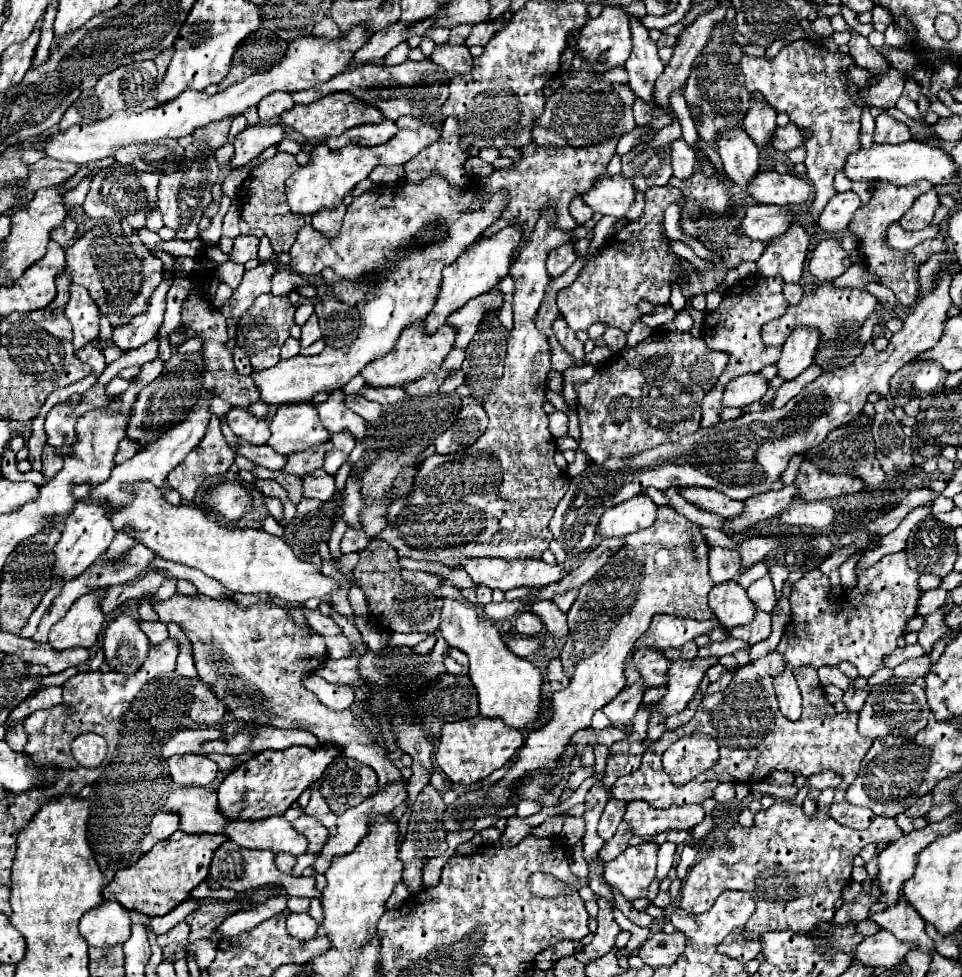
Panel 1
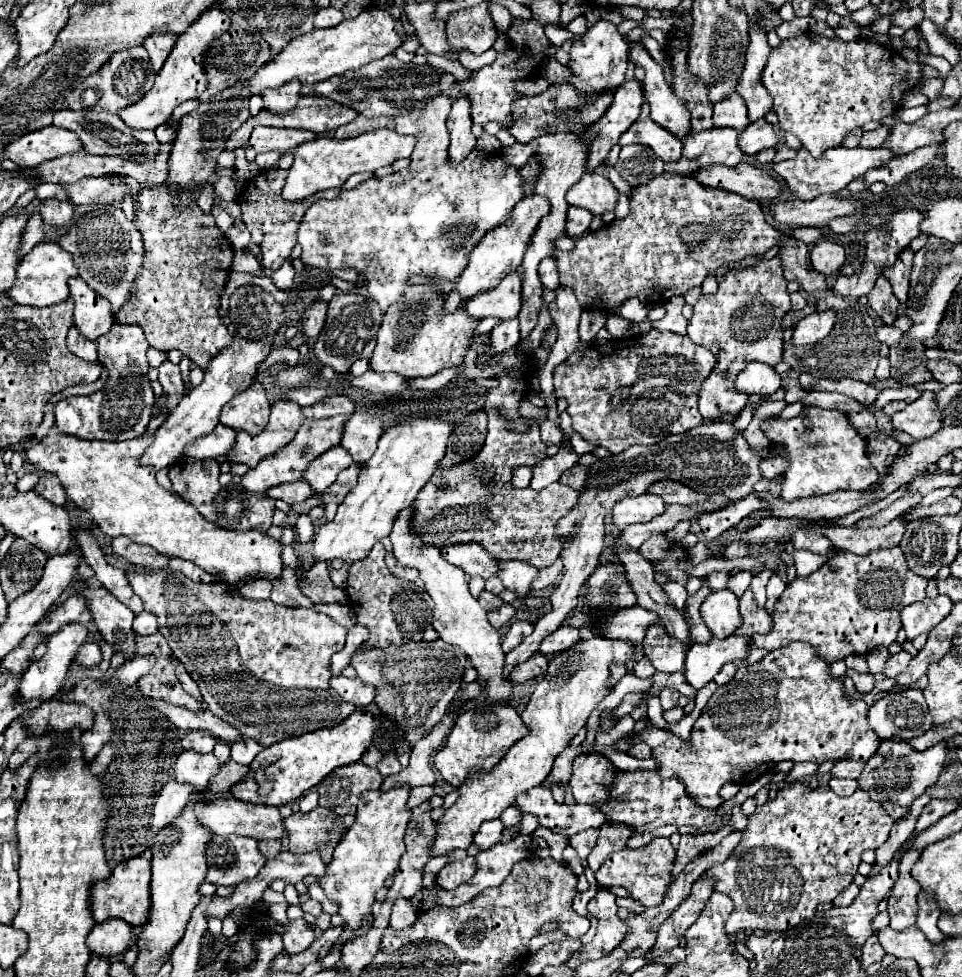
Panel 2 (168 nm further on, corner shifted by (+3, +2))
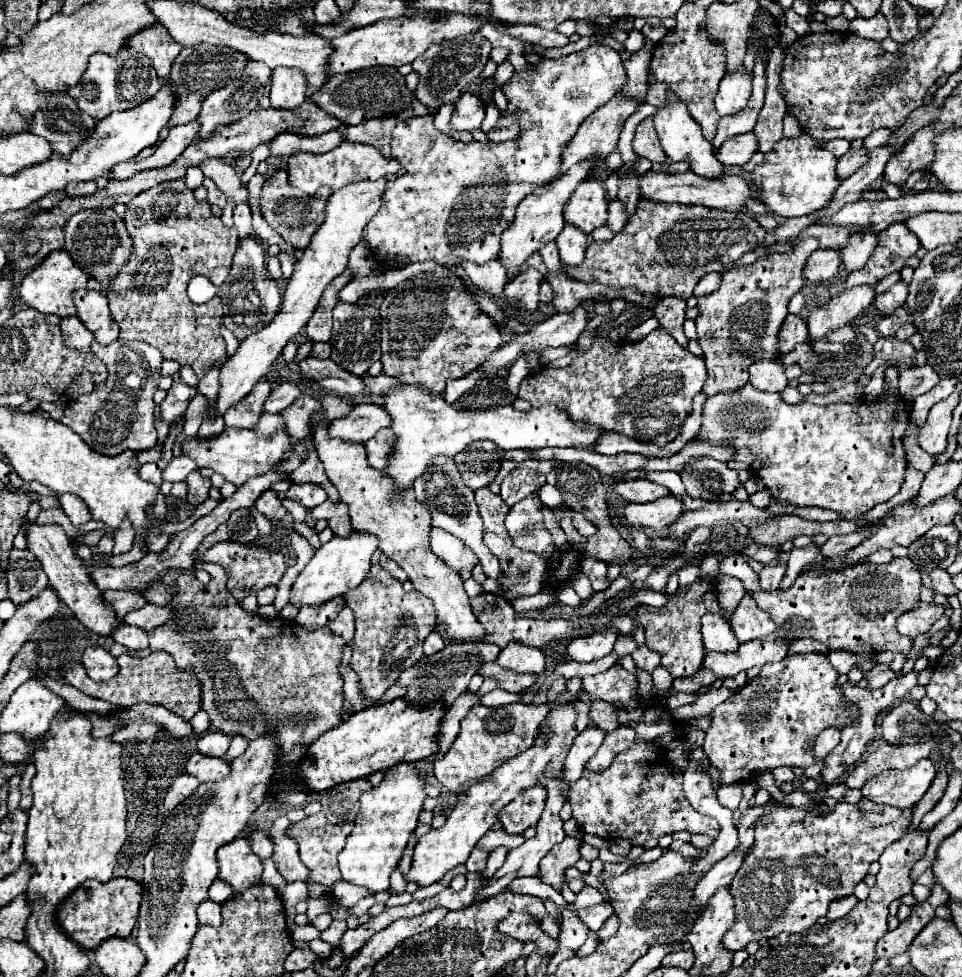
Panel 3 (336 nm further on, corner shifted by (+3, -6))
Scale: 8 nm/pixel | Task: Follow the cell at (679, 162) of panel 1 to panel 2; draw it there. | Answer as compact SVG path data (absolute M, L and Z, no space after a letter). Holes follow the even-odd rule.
M643 104L639 120L635 120L631 124L631 128L625 134L621 134L619 144L621 146L627 146L627 144L645 144L645 146L653 148L653 152L663 162L677 162L677 158L681 158L681 150L683 150L681 138L669 134L665 128L657 126L649 118L649 104Z

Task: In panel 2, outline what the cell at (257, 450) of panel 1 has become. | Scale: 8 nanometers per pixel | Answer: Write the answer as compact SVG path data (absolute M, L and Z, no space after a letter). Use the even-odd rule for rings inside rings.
M217 424L213 434L205 436L205 438L199 438L195 444L187 446L185 456L187 458L201 458L201 460L217 458L217 456L227 454L233 448L235 440L237 440L237 430L227 428L223 424Z

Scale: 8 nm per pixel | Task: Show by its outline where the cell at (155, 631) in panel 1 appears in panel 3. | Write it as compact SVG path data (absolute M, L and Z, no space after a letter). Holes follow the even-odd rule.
M119 624L117 630L113 630L111 638L125 646L127 650L145 650L149 646L149 638L147 632L137 628L137 626L129 626L129 624Z

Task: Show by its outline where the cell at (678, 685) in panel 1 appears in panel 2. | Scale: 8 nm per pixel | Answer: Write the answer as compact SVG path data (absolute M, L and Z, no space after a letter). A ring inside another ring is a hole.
M729 636L729 638L713 638L707 644L691 644L685 656L685 680L695 690L703 688L723 664L733 660L743 660L747 656L747 638Z

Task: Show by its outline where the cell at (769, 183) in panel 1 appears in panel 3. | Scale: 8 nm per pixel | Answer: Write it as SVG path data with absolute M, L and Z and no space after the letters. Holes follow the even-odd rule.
M653 172L645 174L639 182L639 196L649 200L649 202L679 202L679 204L699 204L699 206L709 206L709 208L721 208L729 212L737 212L745 206L747 198L753 198L755 192L751 190L749 182L743 180L741 176L729 174L717 180L707 180L701 178L693 172L683 172L683 174L665 174L665 172Z

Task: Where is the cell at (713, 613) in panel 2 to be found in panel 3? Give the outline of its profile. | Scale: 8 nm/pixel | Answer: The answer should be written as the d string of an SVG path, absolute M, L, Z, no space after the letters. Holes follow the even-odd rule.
M705 614L701 618L701 634L707 650L717 652L735 652L739 648L739 642L729 626L729 622L721 614Z

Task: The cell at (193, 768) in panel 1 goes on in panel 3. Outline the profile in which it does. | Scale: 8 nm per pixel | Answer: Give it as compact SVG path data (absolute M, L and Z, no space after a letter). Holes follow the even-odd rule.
M195 752L187 762L187 772L193 774L199 782L215 782L229 774L229 762L225 762L223 758L213 758Z

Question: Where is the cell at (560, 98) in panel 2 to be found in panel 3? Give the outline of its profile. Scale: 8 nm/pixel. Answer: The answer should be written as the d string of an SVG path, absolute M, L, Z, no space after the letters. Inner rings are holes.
M501 116L497 120L497 124L487 132L487 138L491 142L507 142L507 140L515 140L519 136L519 122L515 116Z

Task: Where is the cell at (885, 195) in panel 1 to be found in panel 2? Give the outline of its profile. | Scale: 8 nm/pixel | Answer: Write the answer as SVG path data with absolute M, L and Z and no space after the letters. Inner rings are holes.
M905 248L893 266L887 266L883 270L883 276L891 282L893 294L897 296L899 302L905 302L907 290L909 290L909 274L911 274L911 264L913 264L915 252L911 248Z

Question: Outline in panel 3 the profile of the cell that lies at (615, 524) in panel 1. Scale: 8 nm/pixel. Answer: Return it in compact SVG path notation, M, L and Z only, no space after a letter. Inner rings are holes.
M667 494L649 504L627 504L625 518L631 528L643 528L649 532L659 532L673 524L683 514L683 502L675 494Z

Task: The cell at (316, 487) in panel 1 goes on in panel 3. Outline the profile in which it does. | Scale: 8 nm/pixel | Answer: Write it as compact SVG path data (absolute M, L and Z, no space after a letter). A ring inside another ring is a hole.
M273 490L263 492L255 502L255 508L269 520L281 520L287 516L287 510L281 506L281 500L275 496Z

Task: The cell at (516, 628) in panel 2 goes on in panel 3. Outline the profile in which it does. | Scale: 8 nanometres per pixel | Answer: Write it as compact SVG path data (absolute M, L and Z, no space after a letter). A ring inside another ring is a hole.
M511 642L501 650L497 664L517 674L543 674L547 670L545 654L539 648L521 646L517 642Z

